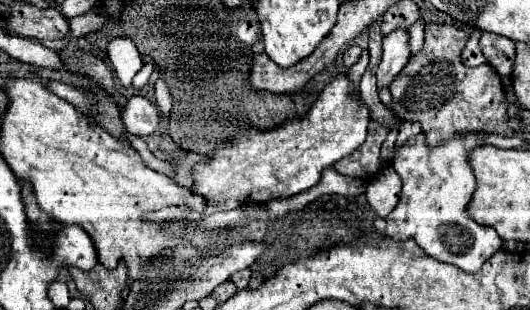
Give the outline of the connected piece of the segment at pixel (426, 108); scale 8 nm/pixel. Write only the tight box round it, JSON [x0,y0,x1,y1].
[390,23,514,147]

